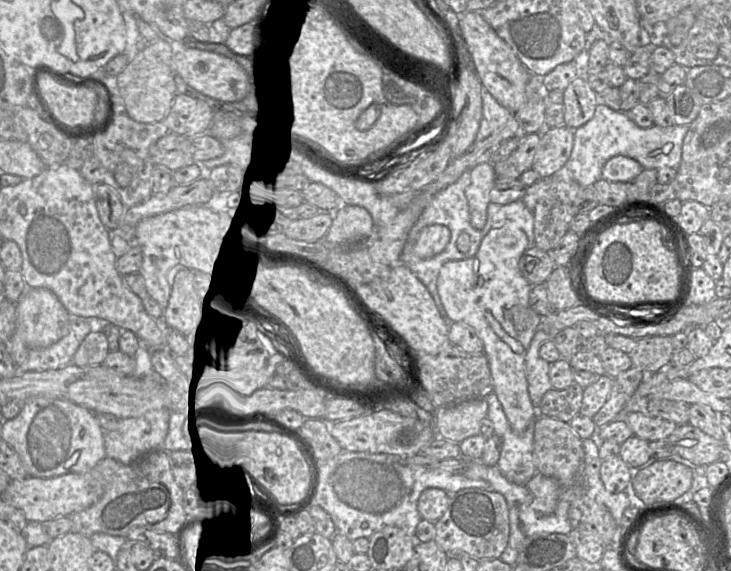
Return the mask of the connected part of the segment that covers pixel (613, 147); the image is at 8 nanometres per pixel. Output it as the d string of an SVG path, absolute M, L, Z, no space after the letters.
M599 103L593 117L574 130L573 148L569 159L551 176L563 181L574 181L582 188L589 187L601 179L603 166L615 156L632 158L644 169L678 168L681 162L683 139L687 131L688 125L669 127L653 125L649 128L641 128L625 112L615 111Z

